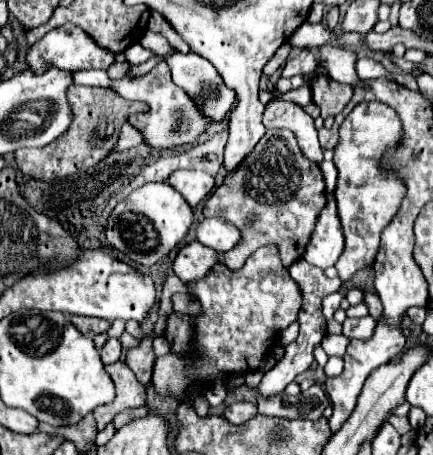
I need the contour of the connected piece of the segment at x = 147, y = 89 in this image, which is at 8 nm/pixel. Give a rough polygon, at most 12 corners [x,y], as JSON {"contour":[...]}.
{"contour":[[166,62],[110,80],[74,72],[74,84],[112,86],[150,112],[130,122],[156,150],[192,142],[208,120],[172,82]]}

